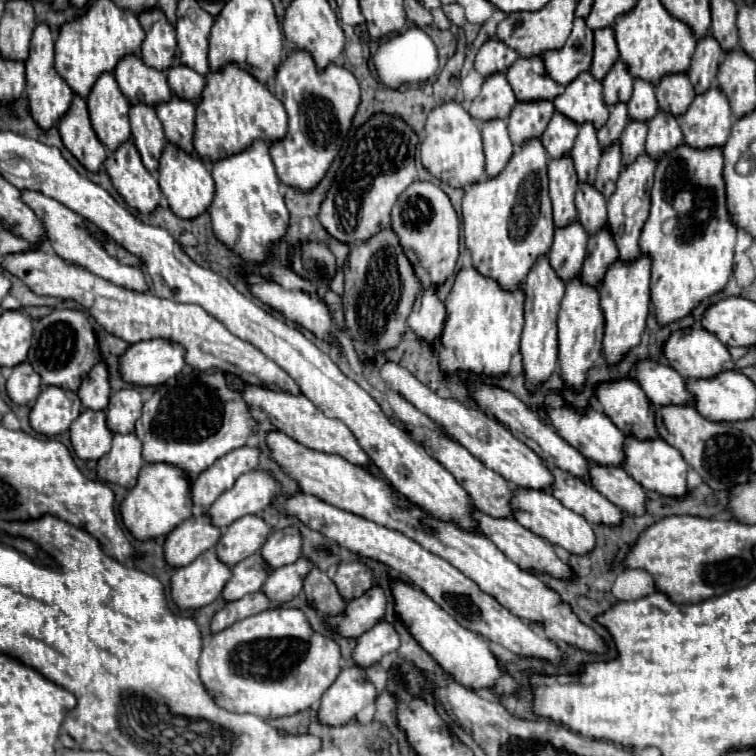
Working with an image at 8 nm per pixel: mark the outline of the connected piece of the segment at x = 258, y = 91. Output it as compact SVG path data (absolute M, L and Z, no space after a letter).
M231 64L221 72L207 74L203 98L197 104L195 116L195 154L203 162L223 160L249 148L255 140L277 142L287 134L287 114L283 104L271 90L255 80L249 72Z

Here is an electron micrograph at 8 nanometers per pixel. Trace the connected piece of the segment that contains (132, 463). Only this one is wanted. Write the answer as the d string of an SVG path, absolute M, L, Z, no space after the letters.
M115 434L111 450L97 462L97 478L107 484L133 488L141 466L141 440L135 434Z

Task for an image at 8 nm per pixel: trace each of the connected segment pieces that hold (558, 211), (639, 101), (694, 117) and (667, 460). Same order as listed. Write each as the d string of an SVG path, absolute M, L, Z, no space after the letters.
M569 156L549 160L547 170L549 170L549 198L553 202L555 226L563 228L563 224L571 224L571 220L577 220L577 208L573 204L573 198L579 182L573 168L573 160Z
M635 80L635 88L633 88L633 96L627 102L627 110L631 120L651 120L651 116L655 116L657 112L657 98L655 98L655 88L653 84L645 82L645 80Z
M719 88L695 96L689 110L679 118L683 140L691 148L711 148L711 144L719 144L721 148L731 134L731 124L733 114Z
M627 438L625 440L623 470L627 474L631 474L645 490L653 490L657 494L677 498L677 500L689 494L689 488L687 488L687 462L683 460L683 456L673 446L669 446L661 438L655 438L655 440Z

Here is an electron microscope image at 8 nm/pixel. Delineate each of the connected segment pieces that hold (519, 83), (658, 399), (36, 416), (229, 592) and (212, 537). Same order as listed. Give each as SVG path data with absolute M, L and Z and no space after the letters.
M539 56L515 60L505 76L517 100L553 100L563 94L563 86L547 76Z
M643 360L637 364L635 378L639 386L645 390L647 398L657 406L693 404L693 396L687 390L687 380L677 370L673 370L669 364L661 364L655 360Z
M47 386L41 390L35 406L31 408L31 428L45 436L57 436L69 430L71 422L81 414L81 400L75 392L59 386Z
M255 552L253 556L241 560L231 568L231 580L227 580L221 596L223 600L231 602L231 600L243 598L245 594L259 592L265 578L267 578L265 562L261 560L261 554Z
M207 514L191 516L167 536L163 544L165 562L173 568L187 566L205 550L211 550L219 542L219 536L221 530L211 526Z

